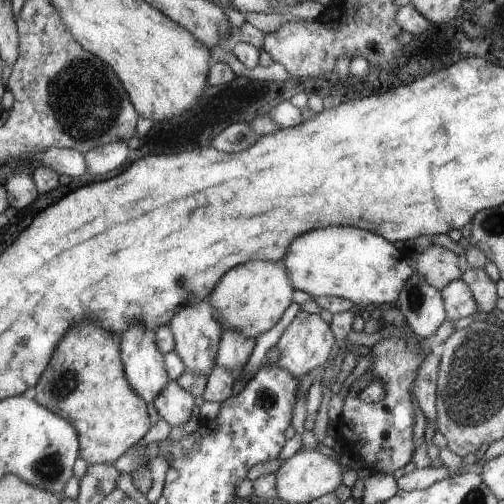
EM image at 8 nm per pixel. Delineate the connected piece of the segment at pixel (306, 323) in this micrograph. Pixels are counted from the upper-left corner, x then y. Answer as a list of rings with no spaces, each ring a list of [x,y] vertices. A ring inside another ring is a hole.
[[[298,311],[292,323],[288,325],[278,343],[275,345],[278,352],[278,362],[272,366],[282,366],[282,370],[288,370],[290,374],[296,375],[300,381],[308,372],[312,372],[316,366],[324,364],[330,356],[334,346],[334,336],[330,326],[317,314]]]

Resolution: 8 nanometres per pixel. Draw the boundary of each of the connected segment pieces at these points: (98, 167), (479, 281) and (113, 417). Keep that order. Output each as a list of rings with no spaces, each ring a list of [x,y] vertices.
[[[111,142],[89,150],[85,154],[88,160],[86,172],[90,172],[92,176],[100,176],[100,174],[118,170],[128,162],[128,154],[130,154],[130,148],[127,142]]]
[[[468,265],[461,279],[472,291],[472,296],[476,300],[476,312],[488,314],[496,308],[499,299],[496,282],[488,276],[484,268],[472,268]]]
[[[94,320],[74,326],[74,330],[62,338],[62,346],[58,346],[58,354],[54,354],[50,370],[46,370],[46,378],[41,378],[35,387],[36,399],[42,406],[69,419],[76,427],[80,435],[80,456],[88,466],[114,466],[130,446],[144,438],[152,424],[146,402],[126,380],[120,343],[120,334],[106,330]]]

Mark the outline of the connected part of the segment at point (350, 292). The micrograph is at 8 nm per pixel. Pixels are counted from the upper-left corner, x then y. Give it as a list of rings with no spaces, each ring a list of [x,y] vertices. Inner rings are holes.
[[[330,226],[304,234],[302,238],[298,238],[298,242],[290,245],[289,253],[280,262],[289,270],[294,290],[302,290],[314,298],[329,296],[348,299],[354,302],[359,311],[377,310],[382,304],[394,304],[415,271],[414,256],[405,252],[400,254],[398,248],[390,244],[389,239],[382,238],[382,235],[352,226]]]

